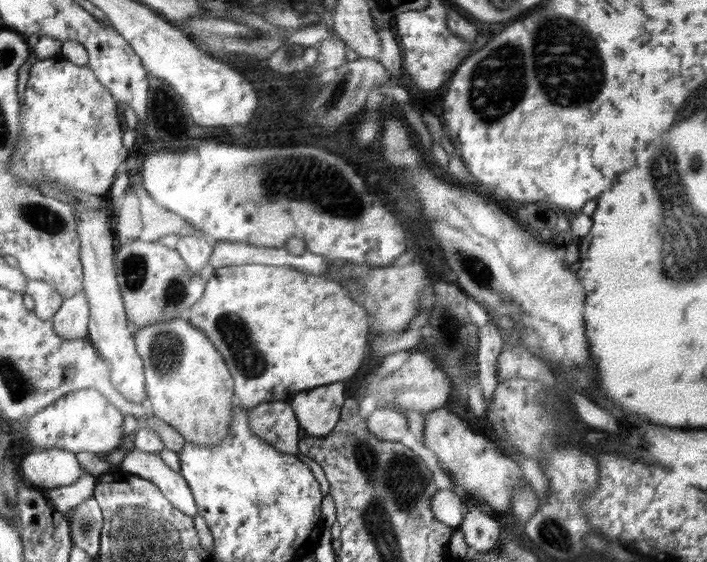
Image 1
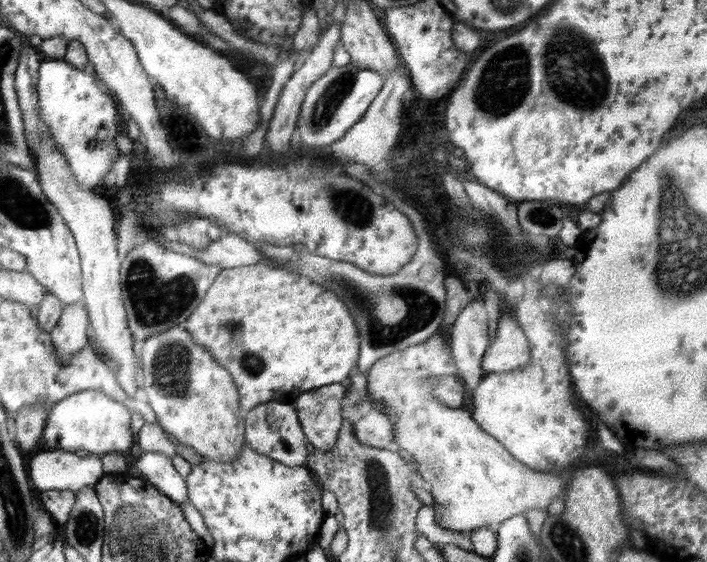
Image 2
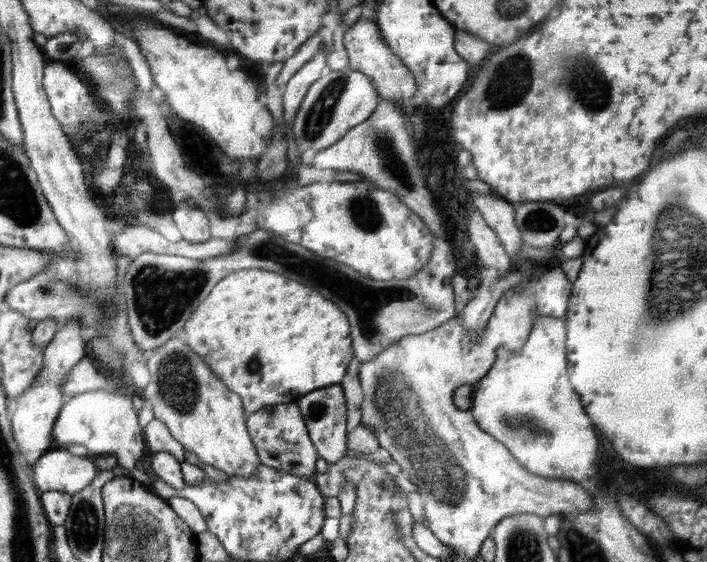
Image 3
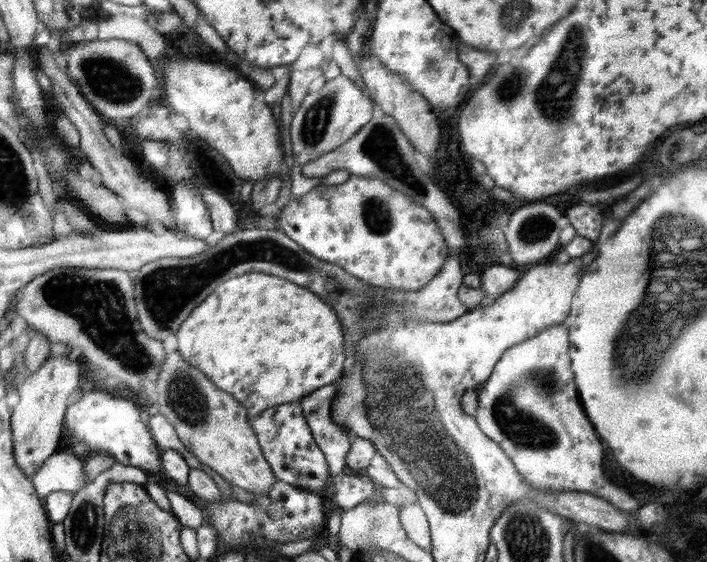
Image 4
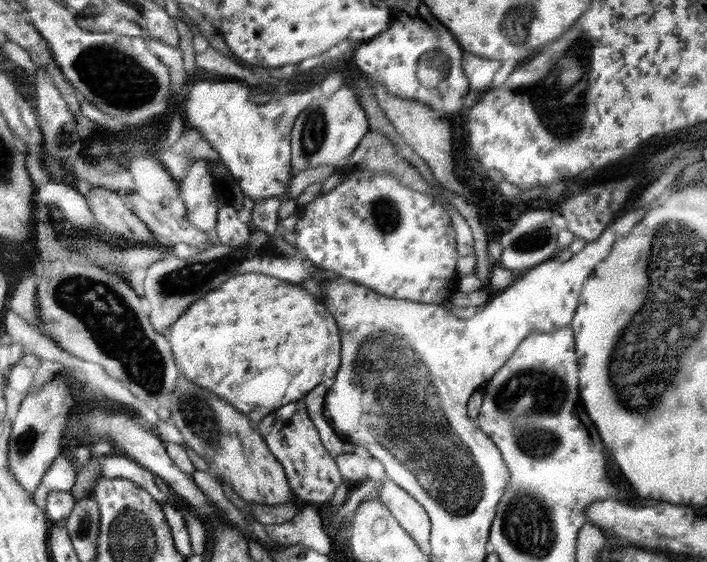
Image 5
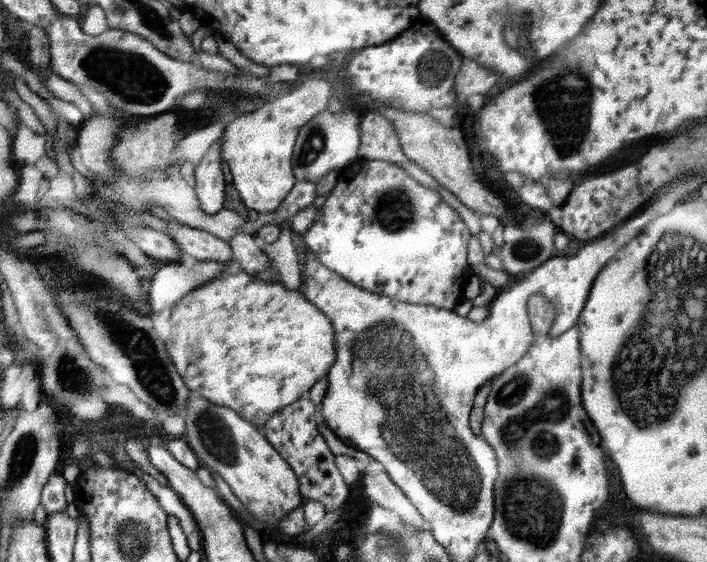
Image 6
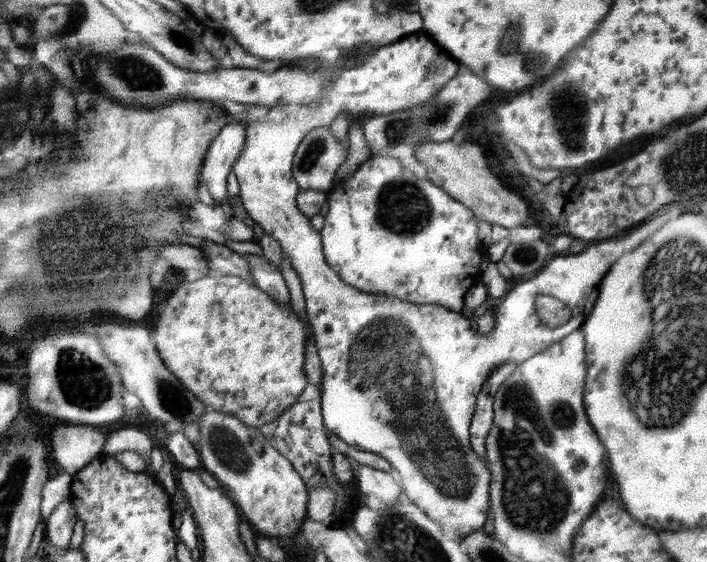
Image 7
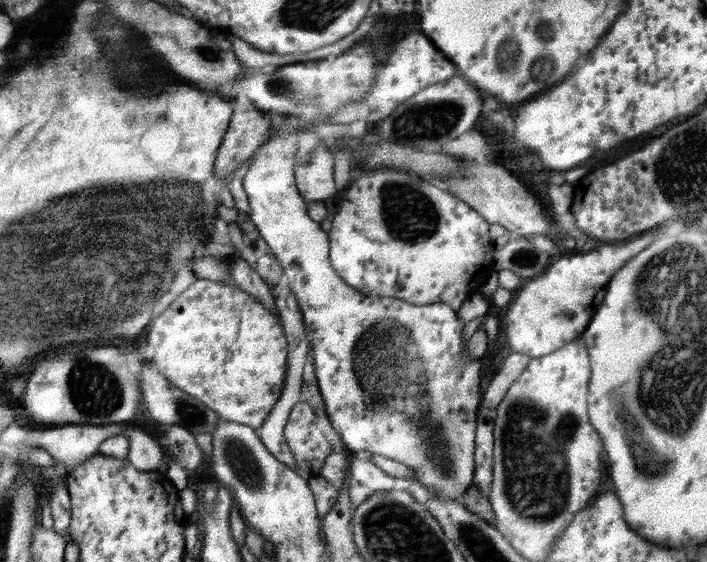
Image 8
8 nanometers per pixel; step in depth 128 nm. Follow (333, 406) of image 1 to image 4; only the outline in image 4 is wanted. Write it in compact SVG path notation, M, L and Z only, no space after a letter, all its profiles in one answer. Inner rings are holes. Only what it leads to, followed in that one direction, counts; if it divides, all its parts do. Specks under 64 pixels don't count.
M337 384L321 386L299 401L312 436L324 453L331 477L346 471L346 456L350 450L348 431L332 419L332 400L338 392L336 388Z

